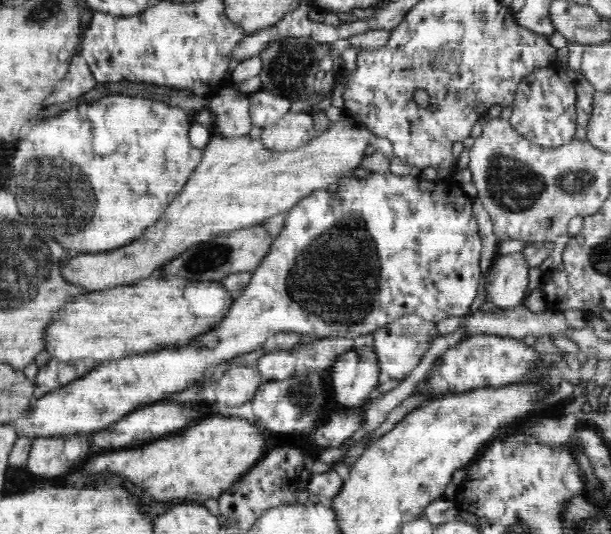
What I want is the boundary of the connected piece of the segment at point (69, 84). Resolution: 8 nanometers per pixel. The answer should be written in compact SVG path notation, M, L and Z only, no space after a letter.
M81 55L73 57L70 68L63 79L60 79L51 92L47 105L67 103L77 99L95 87L97 81L88 61Z

